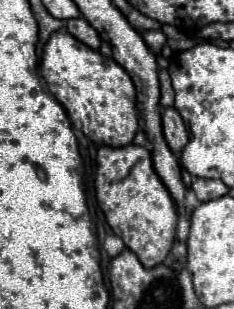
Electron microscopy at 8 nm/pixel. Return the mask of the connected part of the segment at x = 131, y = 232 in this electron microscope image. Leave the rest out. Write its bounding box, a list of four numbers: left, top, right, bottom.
[95,144,177,266]

